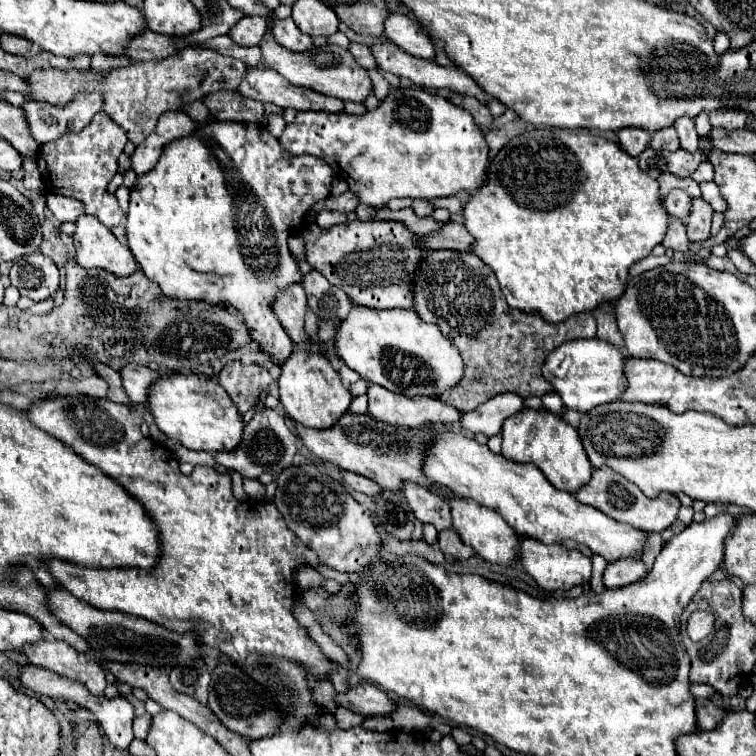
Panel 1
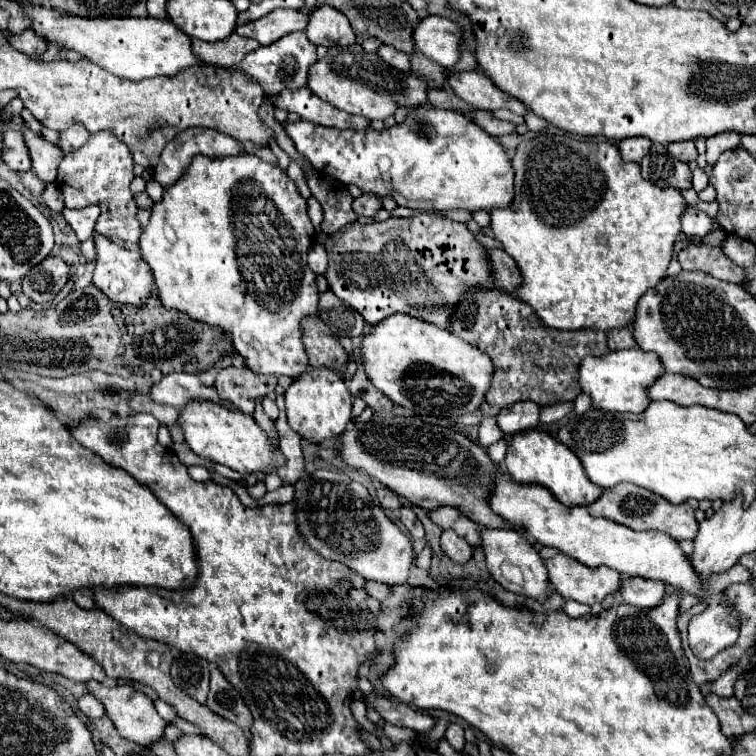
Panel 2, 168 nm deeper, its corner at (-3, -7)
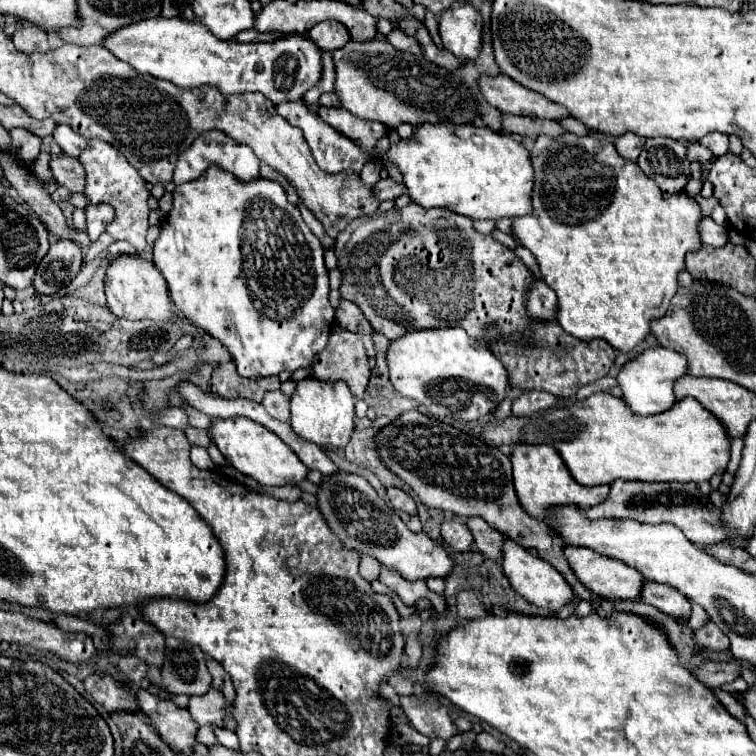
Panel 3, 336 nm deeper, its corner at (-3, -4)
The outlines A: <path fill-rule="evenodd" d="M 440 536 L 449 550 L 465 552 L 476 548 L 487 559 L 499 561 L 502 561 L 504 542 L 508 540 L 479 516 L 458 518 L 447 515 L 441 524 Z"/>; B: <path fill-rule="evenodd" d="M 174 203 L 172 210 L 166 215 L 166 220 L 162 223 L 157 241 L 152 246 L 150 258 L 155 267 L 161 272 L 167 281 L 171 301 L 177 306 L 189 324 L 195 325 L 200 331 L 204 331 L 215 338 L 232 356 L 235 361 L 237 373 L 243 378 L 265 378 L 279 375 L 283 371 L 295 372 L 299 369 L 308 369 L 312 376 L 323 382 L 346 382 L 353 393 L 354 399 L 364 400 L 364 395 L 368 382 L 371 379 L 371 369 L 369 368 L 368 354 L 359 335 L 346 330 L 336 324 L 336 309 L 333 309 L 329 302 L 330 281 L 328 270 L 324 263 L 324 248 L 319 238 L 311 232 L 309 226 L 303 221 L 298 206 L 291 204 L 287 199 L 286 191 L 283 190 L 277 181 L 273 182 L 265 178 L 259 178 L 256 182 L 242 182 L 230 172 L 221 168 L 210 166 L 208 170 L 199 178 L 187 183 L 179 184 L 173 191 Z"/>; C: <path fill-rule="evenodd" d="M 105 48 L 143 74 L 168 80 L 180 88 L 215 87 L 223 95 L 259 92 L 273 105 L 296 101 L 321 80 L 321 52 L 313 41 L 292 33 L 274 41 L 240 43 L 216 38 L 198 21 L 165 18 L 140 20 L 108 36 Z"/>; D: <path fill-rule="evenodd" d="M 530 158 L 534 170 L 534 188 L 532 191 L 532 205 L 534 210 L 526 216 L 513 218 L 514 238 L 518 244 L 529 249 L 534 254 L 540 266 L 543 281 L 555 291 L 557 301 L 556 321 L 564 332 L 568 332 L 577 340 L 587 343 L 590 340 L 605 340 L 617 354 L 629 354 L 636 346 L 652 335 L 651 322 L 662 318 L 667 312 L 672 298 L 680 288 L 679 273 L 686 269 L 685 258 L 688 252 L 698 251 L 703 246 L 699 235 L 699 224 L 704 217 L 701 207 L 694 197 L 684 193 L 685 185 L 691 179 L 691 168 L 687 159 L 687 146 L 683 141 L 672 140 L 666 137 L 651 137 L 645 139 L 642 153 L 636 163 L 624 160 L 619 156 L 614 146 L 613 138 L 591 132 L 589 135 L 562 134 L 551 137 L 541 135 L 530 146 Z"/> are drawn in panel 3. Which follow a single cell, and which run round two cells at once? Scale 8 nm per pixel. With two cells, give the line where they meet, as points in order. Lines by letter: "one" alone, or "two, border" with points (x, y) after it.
A: two, border (465, 518), (466, 526), (471, 532), (474, 547)
B: two, border (335, 322), (328, 335), (326, 345), (314, 358), (309, 368)
C: one
D: two, border (636, 162), (638, 167), (658, 186), (665, 197), (673, 193), (683, 193)

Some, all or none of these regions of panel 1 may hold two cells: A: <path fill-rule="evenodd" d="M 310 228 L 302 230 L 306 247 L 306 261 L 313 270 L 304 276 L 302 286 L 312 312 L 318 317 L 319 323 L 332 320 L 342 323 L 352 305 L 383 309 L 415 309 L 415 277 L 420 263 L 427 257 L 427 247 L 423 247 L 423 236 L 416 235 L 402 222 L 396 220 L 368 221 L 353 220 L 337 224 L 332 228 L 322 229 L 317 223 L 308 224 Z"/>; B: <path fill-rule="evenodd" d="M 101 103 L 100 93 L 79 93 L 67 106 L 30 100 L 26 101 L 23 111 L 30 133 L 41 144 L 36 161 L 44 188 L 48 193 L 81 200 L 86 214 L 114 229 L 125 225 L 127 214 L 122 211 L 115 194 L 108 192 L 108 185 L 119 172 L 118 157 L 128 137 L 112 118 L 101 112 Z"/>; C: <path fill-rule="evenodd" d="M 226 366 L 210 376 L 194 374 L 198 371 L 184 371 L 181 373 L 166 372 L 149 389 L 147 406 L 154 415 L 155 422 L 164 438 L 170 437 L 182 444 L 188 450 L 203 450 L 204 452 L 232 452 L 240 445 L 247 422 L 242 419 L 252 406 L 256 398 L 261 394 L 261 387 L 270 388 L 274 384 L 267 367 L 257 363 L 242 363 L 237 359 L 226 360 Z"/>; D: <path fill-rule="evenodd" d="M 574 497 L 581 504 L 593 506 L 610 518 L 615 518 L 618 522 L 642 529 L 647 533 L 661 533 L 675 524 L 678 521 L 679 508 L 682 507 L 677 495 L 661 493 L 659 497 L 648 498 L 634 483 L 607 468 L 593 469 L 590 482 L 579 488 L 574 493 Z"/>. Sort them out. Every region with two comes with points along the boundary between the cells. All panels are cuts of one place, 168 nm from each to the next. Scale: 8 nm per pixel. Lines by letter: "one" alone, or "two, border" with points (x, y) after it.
A: two, border (313, 270), (315, 269), (325, 279), (341, 289), (353, 304)
B: two, border (100, 112), (98, 111), (79, 132), (66, 133), (62, 137), (41, 145)
C: two, border (215, 375), (217, 383), (242, 415)
D: one

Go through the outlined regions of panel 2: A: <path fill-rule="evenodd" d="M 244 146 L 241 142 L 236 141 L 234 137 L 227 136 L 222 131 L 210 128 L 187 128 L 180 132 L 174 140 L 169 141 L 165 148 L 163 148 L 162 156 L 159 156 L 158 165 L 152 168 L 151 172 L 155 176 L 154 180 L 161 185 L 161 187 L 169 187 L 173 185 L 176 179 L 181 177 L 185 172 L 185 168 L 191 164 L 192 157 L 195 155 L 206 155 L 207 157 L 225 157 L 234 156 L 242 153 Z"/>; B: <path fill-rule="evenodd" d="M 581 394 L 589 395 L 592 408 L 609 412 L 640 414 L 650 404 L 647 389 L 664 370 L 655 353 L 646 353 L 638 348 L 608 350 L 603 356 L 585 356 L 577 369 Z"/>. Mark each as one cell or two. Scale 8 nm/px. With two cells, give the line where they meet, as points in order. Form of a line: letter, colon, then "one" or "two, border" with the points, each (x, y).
A: one
B: one

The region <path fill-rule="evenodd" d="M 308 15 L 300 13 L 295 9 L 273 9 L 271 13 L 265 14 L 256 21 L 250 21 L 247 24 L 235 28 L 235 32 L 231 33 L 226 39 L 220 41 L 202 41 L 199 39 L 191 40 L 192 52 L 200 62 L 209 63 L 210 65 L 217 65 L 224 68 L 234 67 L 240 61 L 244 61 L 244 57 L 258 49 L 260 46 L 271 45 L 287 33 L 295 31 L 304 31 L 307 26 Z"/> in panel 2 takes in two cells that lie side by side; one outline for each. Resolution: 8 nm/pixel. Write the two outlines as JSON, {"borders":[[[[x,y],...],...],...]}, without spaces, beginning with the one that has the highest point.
{"borders":[[[[273,9],[256,21],[236,27],[235,31],[241,37],[256,39],[260,46],[271,45],[287,33],[304,31],[308,15],[295,9]]],[[[236,31],[220,41],[191,40],[192,52],[200,62],[224,68],[234,67],[240,61],[244,61],[244,57],[258,47],[260,43],[256,39],[241,37]]]]}

